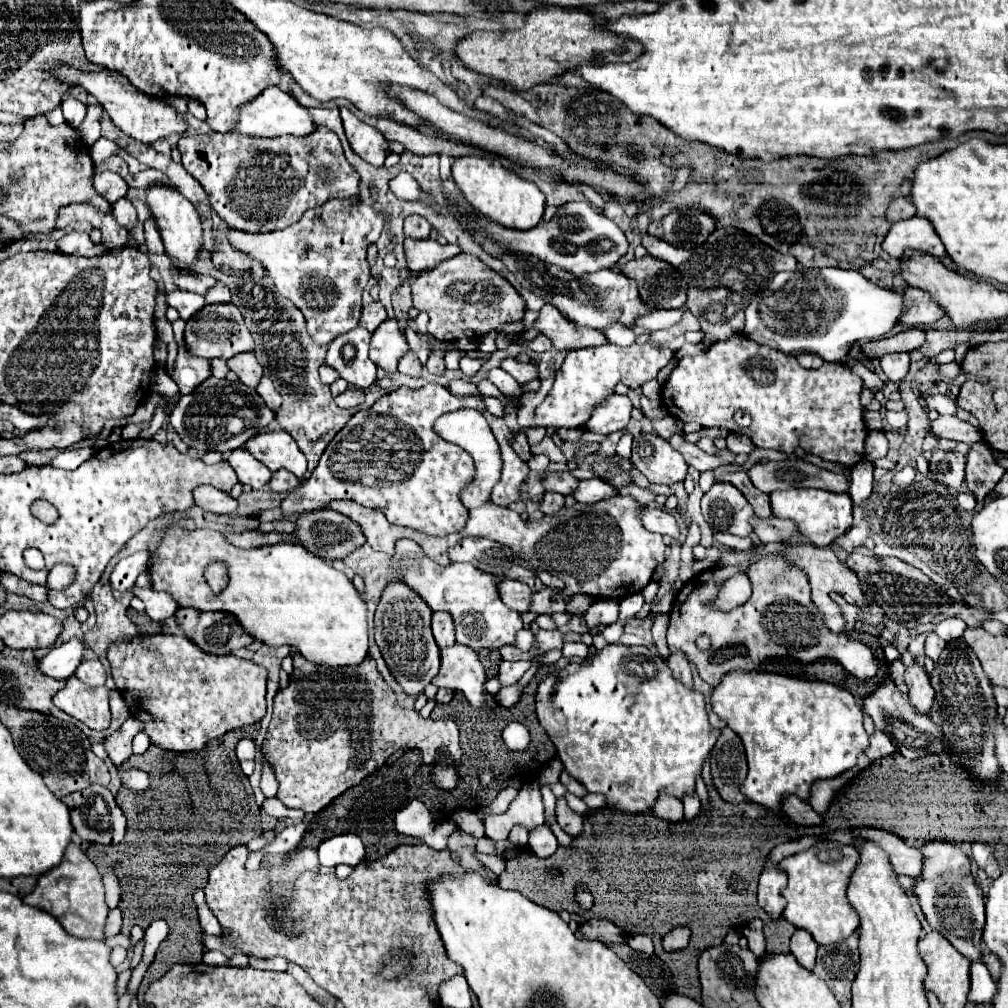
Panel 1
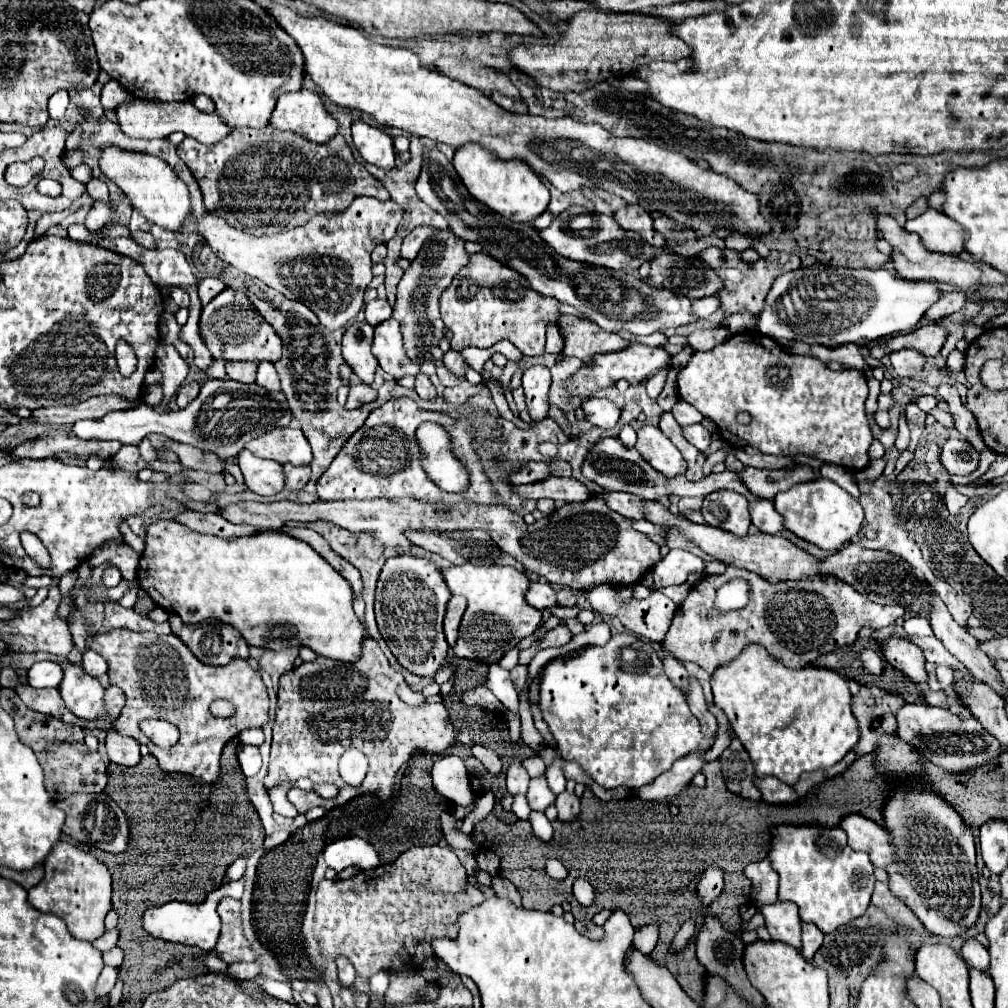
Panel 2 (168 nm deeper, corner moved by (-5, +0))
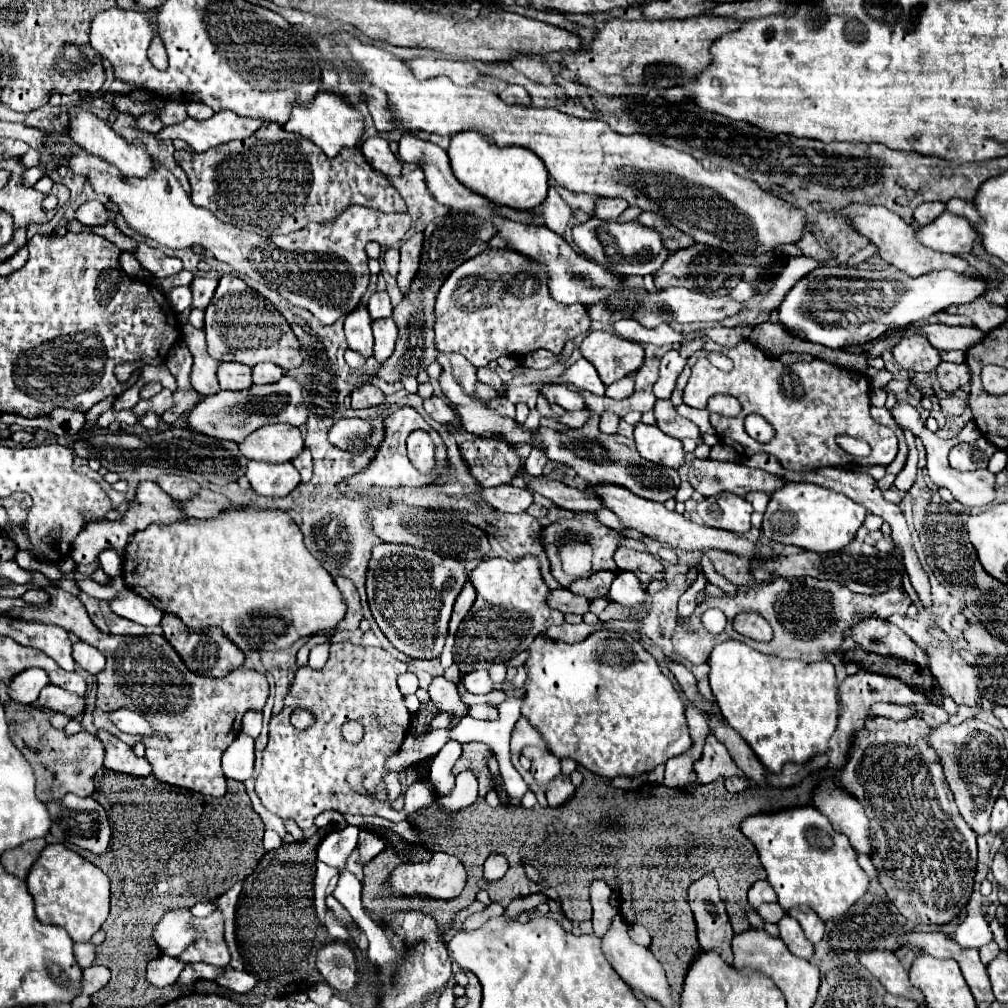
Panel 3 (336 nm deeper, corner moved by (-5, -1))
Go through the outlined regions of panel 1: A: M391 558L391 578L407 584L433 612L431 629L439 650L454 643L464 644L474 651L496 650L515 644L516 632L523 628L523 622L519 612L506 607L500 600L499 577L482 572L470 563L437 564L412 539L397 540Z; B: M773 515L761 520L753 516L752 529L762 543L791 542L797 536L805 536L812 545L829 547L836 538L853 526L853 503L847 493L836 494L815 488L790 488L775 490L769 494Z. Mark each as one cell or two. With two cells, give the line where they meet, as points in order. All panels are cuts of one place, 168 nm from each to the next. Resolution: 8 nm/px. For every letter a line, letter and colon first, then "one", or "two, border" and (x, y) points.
A: two, border (433, 613), (443, 610), (451, 618), (454, 624), (455, 642)
B: two, border (773, 515), (792, 520), (800, 533)

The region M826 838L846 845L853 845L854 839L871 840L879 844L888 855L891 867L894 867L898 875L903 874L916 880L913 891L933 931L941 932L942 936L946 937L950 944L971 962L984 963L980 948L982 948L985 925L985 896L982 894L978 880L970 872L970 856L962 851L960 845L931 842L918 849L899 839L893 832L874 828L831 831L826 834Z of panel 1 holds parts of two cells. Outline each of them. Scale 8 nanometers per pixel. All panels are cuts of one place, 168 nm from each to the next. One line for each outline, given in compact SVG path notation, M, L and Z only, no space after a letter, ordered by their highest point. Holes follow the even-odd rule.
M874 828L853 829L851 831L838 830L827 833L826 838L846 845L853 845L854 839L871 840L883 848L890 859L891 867L894 867L894 871L898 875L903 874L914 879L918 879L922 875L924 855L920 849L913 848L903 839L899 839L893 832Z
M931 842L920 848L924 855L922 875L915 879L915 896L919 900L933 931L941 932L950 944L971 962L983 962L982 942L985 925L985 896L978 880L971 874L970 856L960 845L949 842Z

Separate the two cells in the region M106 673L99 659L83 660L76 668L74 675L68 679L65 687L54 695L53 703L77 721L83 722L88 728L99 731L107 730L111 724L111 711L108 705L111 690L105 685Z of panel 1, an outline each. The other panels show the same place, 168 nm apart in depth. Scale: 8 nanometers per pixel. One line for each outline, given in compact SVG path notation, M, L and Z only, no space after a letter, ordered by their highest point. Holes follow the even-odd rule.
M87 659L83 660L76 668L74 675L81 680L82 684L90 687L105 686L106 670L100 660Z
M73 675L65 687L54 695L53 703L88 728L107 730L111 724L111 711L108 705L110 691L106 685L98 687L84 685L76 675Z

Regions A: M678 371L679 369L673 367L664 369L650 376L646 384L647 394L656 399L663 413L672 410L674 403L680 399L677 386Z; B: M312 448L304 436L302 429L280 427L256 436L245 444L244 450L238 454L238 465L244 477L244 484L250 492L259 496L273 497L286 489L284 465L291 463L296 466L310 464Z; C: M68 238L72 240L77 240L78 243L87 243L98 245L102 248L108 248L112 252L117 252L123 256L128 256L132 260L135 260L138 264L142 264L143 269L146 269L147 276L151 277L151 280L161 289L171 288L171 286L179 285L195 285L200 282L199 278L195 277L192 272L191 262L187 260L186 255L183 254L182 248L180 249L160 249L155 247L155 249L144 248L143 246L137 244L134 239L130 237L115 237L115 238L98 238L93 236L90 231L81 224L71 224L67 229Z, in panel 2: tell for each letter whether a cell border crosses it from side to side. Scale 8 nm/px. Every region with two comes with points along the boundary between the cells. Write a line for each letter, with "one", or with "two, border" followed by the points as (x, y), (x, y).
A: two, border (668, 369), (664, 385), (656, 398)
B: two, border (244, 449), (248, 449), (259, 457), (271, 459), (283, 465)
C: one

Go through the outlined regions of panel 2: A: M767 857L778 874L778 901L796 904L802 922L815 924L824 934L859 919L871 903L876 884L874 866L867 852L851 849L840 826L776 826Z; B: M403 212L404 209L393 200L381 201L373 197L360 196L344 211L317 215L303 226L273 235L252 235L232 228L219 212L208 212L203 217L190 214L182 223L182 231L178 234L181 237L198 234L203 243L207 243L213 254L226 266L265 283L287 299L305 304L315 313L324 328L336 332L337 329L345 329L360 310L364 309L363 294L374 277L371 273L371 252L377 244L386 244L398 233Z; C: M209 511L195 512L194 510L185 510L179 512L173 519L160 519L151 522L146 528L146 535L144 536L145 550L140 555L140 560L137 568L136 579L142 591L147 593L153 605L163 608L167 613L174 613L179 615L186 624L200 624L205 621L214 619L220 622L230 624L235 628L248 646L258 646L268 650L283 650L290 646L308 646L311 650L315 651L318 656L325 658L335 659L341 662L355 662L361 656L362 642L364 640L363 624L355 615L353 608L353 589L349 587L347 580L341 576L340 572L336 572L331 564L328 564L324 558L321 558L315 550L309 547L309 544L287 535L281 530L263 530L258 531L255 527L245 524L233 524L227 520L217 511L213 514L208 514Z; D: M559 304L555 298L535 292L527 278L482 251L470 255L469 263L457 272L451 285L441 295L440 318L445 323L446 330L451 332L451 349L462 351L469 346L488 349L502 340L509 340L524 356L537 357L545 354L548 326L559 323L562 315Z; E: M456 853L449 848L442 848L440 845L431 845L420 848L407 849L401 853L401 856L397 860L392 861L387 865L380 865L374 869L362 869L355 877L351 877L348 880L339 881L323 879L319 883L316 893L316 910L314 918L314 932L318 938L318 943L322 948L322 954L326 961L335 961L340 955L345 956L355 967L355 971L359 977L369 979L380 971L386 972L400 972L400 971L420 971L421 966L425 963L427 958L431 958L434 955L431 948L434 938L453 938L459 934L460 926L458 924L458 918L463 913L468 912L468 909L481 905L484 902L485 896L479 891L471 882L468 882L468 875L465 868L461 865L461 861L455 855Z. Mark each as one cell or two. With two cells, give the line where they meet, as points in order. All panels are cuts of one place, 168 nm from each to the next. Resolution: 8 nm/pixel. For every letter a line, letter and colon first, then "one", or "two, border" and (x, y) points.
A: one
B: one
C: two, border (172, 519), (195, 531), (214, 534), (223, 538), (250, 535), (258, 531)
D: one
E: one

